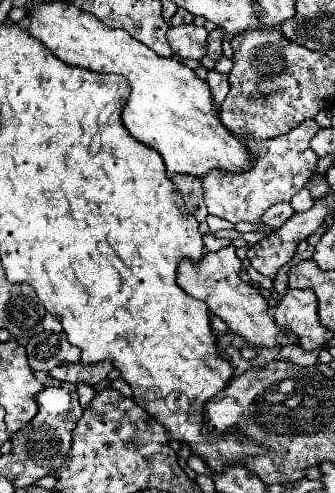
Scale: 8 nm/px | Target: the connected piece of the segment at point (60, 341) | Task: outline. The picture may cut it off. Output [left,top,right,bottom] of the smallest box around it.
[27,332,81,372]

